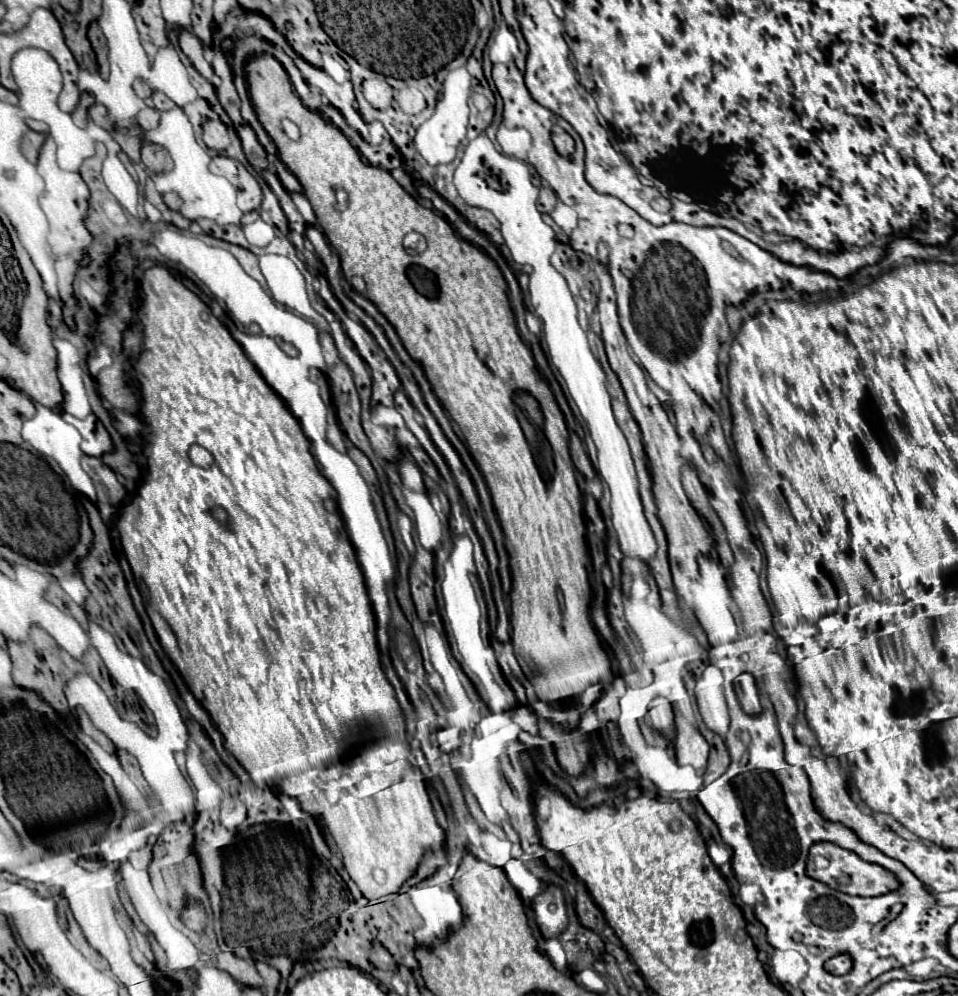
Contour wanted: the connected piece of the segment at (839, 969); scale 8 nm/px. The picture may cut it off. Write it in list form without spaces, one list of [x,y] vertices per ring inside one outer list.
[[[840,954],[840,956],[834,956],[834,958],[826,960],[824,968],[826,968],[830,974],[846,974],[846,972],[850,972],[850,968],[852,968],[852,960],[850,960],[850,956]]]

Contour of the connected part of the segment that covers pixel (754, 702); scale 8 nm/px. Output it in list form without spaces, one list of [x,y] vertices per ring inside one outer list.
[[[742,673],[734,680],[736,696],[740,700],[740,706],[746,714],[760,714],[760,700],[758,700],[758,688],[755,678],[751,674]]]

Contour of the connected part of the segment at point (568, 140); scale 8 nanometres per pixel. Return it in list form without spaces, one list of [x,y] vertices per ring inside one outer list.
[[[558,126],[552,128],[552,142],[554,142],[556,152],[558,152],[560,156],[570,156],[570,154],[574,152],[574,140],[572,140],[572,136],[566,134],[566,132],[564,132],[562,128],[558,128]]]

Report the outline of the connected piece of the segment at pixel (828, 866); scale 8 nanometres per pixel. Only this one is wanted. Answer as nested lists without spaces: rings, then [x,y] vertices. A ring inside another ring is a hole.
[[[818,842],[810,846],[808,860],[806,860],[806,874],[838,892],[850,894],[850,896],[880,896],[886,892],[892,892],[898,888],[898,880],[892,872],[884,870],[878,864],[868,864],[860,860],[854,852],[844,850],[830,842]]]

